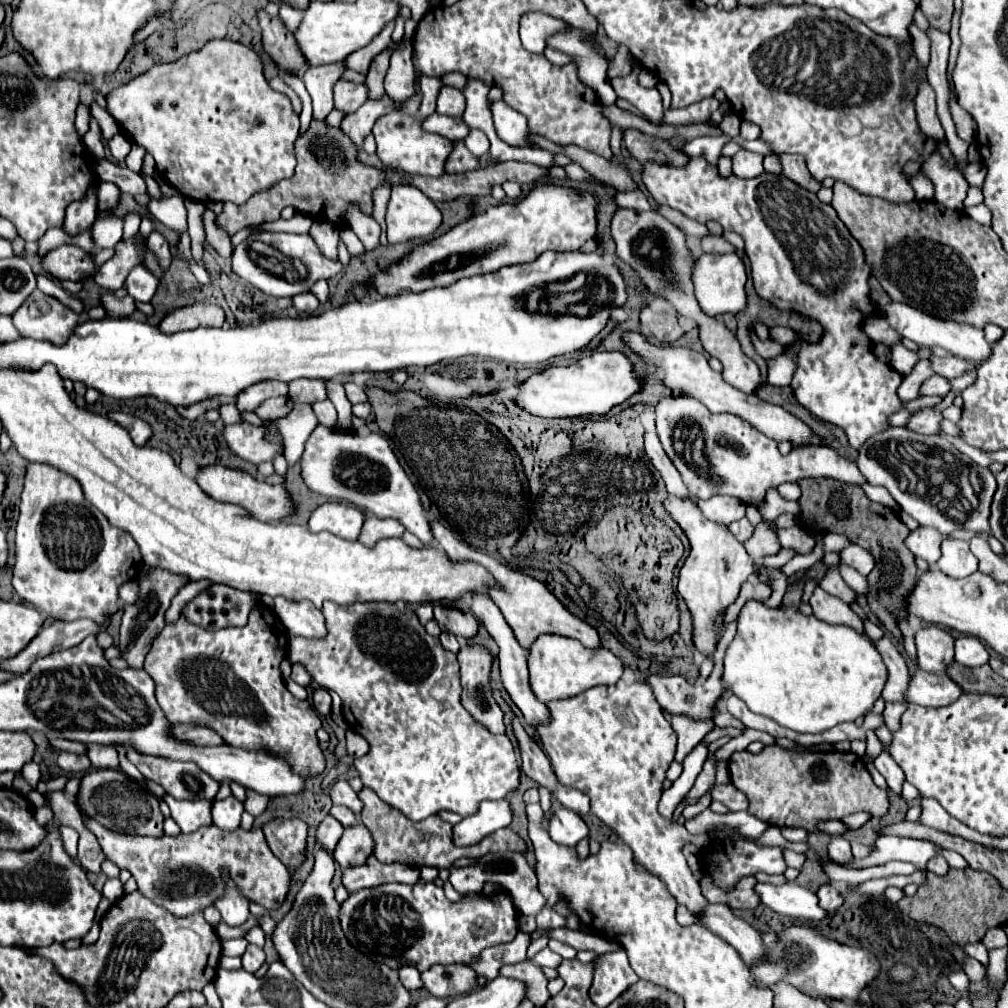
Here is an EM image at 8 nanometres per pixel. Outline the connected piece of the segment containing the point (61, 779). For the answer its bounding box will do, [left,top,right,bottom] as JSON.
[36,774,71,794]

